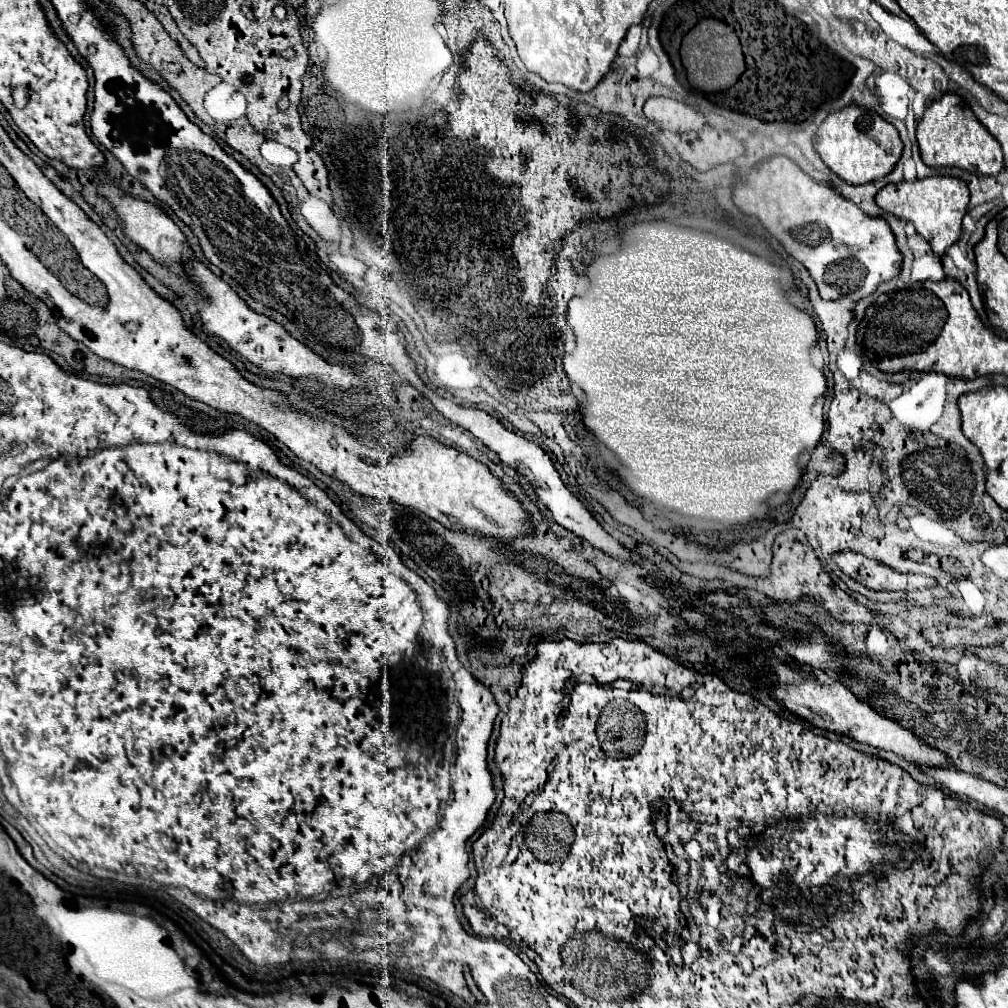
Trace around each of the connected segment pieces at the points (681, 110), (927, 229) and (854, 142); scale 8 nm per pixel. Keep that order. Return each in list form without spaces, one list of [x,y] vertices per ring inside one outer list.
[[[650,97],[644,105],[644,113],[650,123],[658,125],[660,129],[670,129],[676,133],[700,131],[706,125],[702,113],[670,97]]]
[[[942,175],[916,181],[888,183],[876,195],[876,203],[882,211],[894,213],[904,221],[912,221],[916,231],[930,241],[934,253],[938,255],[944,255],[944,251],[958,241],[962,233],[962,217],[968,211],[968,201],[970,201],[968,185],[958,177],[942,177]]]
[[[848,105],[838,111],[832,111],[814,137],[814,149],[822,157],[822,161],[846,183],[862,185],[874,179],[888,175],[902,155],[902,141],[892,123],[882,119],[874,109]]]

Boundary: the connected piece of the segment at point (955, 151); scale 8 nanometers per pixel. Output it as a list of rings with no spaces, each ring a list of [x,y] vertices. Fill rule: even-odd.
[[[946,91],[940,99],[930,103],[918,123],[916,137],[926,165],[954,165],[980,175],[998,175],[1002,169],[1000,143],[988,133],[988,129],[974,117],[974,111],[954,91]]]

